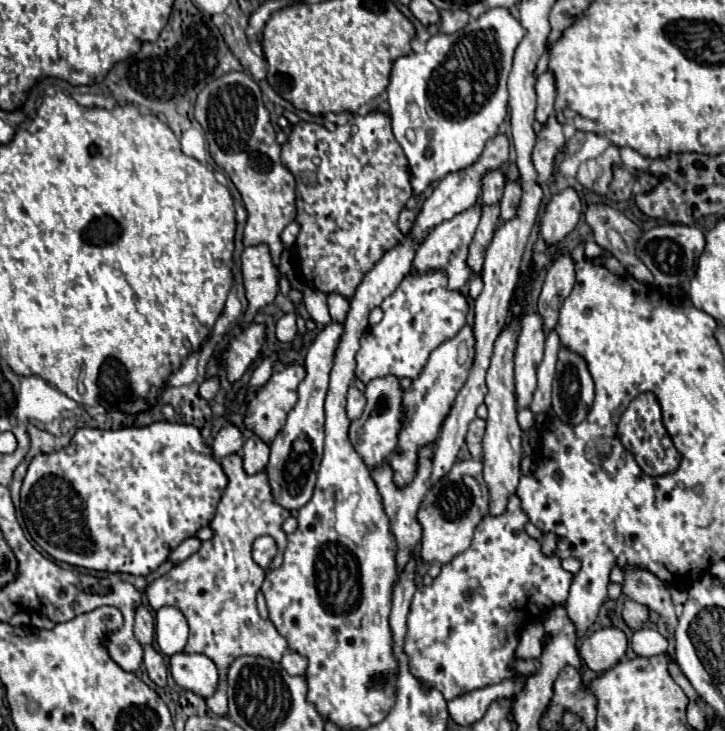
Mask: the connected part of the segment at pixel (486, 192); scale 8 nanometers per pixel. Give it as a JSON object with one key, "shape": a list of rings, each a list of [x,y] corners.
{"shape":[[[500,169],[488,171],[482,179],[482,203],[492,205],[500,201],[502,191],[504,191],[504,173]]]}

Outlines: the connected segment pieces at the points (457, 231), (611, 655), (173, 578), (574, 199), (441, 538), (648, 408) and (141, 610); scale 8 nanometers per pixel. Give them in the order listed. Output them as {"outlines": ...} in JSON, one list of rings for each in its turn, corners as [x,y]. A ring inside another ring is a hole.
{"outlines":[[[[474,205],[466,209],[464,213],[458,213],[458,217],[444,221],[442,225],[434,227],[428,237],[420,243],[416,249],[414,261],[412,261],[412,273],[434,273],[434,271],[444,271],[448,277],[448,289],[450,291],[460,291],[472,277],[468,265],[466,265],[466,253],[468,245],[474,237],[474,231],[480,221],[480,205]]],[[[602,627],[594,631],[590,637],[584,637],[578,647],[580,659],[586,663],[588,669],[596,673],[604,673],[606,669],[610,669],[612,663],[626,657],[626,651],[628,637],[622,629],[616,627]]],[[[228,455],[220,461],[220,465],[228,477],[228,487],[222,493],[214,519],[210,521],[214,537],[210,541],[202,541],[200,549],[194,555],[174,565],[160,579],[152,581],[146,589],[146,595],[152,609],[172,605],[186,615],[190,625],[190,639],[184,651],[202,653],[216,663],[220,683],[216,693],[206,699],[206,705],[210,707],[212,713],[226,715],[228,665],[240,655],[256,655],[280,661],[284,649],[288,649],[286,639],[276,631],[274,623],[262,619],[258,613],[256,595],[264,581],[264,569],[258,567],[258,563],[252,559],[250,547],[258,535],[274,537],[279,548],[270,568],[280,567],[286,547],[286,535],[282,531],[282,523],[290,517],[290,511],[272,503],[270,485],[266,485],[264,471],[256,475],[244,473],[240,455]]],[[[574,189],[554,193],[540,217],[540,237],[544,239],[544,243],[548,247],[560,243],[560,239],[564,239],[576,227],[580,211],[582,203]]],[[[458,461],[450,473],[446,473],[438,483],[428,487],[428,493],[418,509],[418,523],[422,525],[422,543],[420,543],[420,559],[424,563],[440,563],[446,565],[452,557],[466,551],[470,547],[476,525],[488,513],[488,505],[484,503],[480,483],[474,475],[478,475],[478,461]]],[[[640,393],[636,399],[630,401],[628,409],[622,413],[618,421],[618,439],[622,445],[636,457],[640,469],[650,477],[660,477],[666,473],[674,473],[680,465],[682,455],[674,447],[668,431],[662,423],[662,409],[658,403],[658,397],[654,393]]],[[[140,605],[136,609],[136,623],[134,623],[134,635],[142,645],[150,645],[154,641],[154,613]]]]}

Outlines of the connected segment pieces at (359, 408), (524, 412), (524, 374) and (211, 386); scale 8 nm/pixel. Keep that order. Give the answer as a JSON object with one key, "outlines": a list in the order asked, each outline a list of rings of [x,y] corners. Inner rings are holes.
{"outlines":[[[[350,385],[348,389],[348,395],[346,395],[346,415],[352,421],[358,419],[364,411],[364,405],[366,405],[366,397],[360,389],[356,389],[354,385]]],[[[528,408],[517,411],[517,420],[523,431],[535,424],[535,416]]],[[[528,313],[520,321],[518,347],[514,353],[516,365],[516,407],[528,407],[536,389],[536,367],[544,355],[544,321],[540,313]]],[[[208,379],[208,381],[204,381],[199,387],[200,395],[204,399],[208,399],[208,401],[216,395],[216,391],[218,391],[218,379]]]]}

